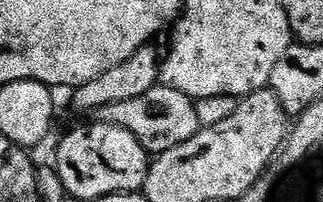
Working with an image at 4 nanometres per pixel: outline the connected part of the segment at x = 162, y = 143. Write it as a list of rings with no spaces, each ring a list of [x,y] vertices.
[[[165,84],[154,86],[152,90],[145,92],[145,96],[137,96],[134,100],[121,100],[121,104],[109,104],[97,108],[93,112],[93,118],[96,122],[125,128],[125,132],[129,132],[129,136],[133,136],[133,140],[137,140],[137,144],[141,144],[141,148],[145,148],[151,156],[169,152],[169,148],[177,148],[177,144],[185,144],[185,140],[189,140],[201,129],[193,99],[185,96],[181,90],[174,90]]]

